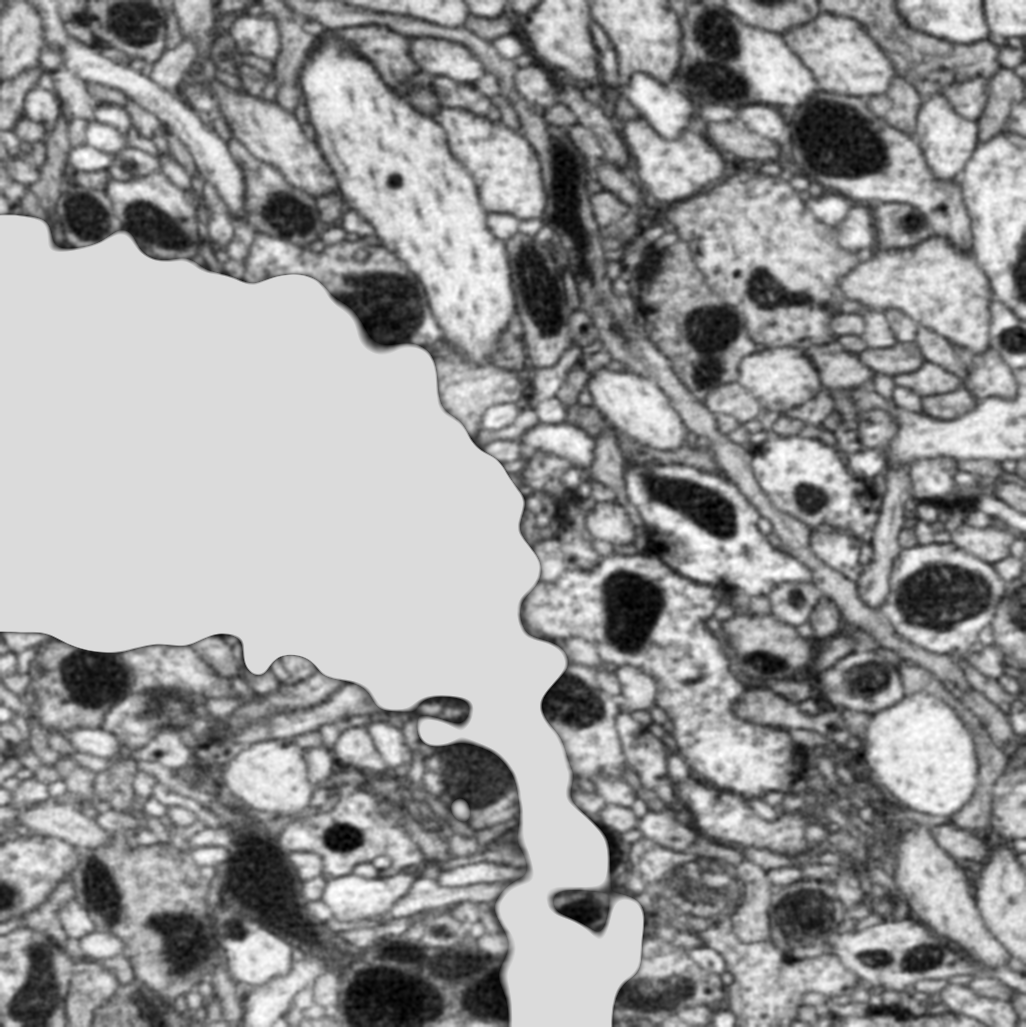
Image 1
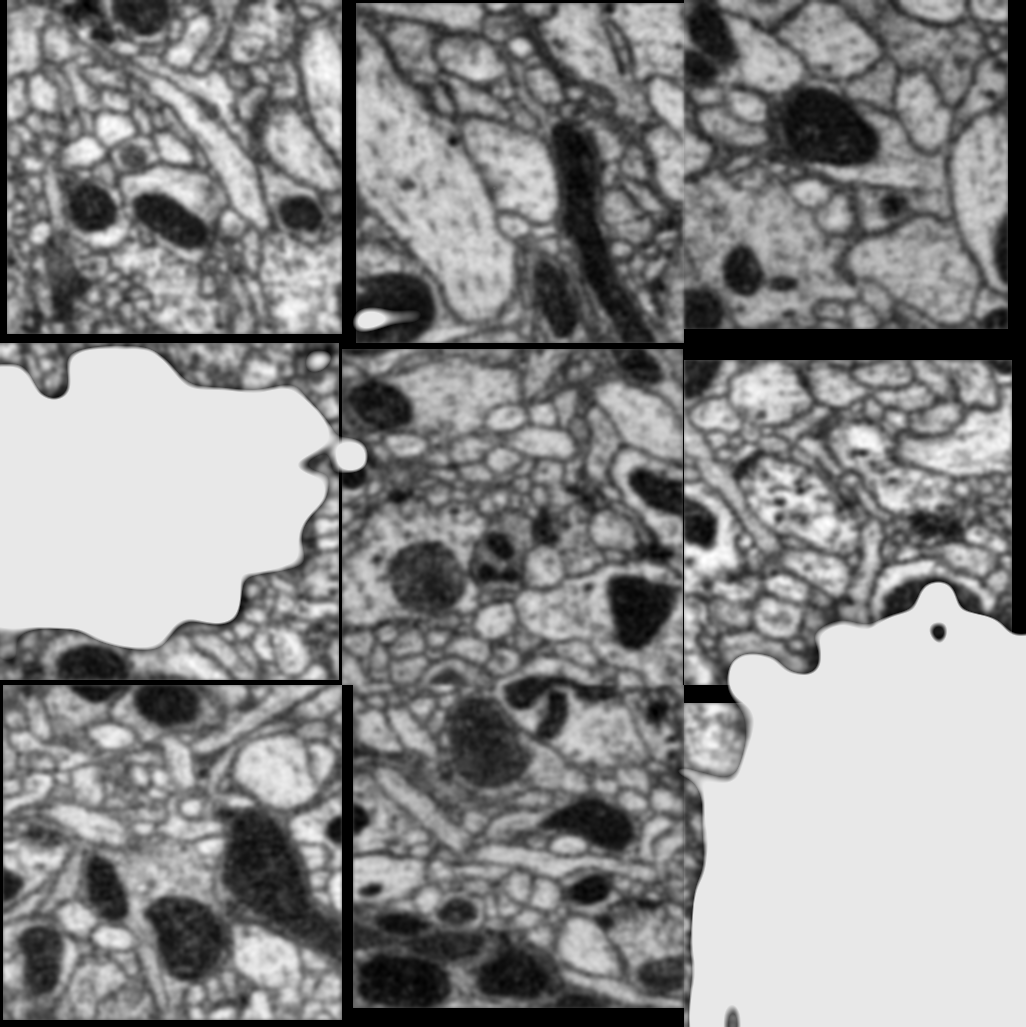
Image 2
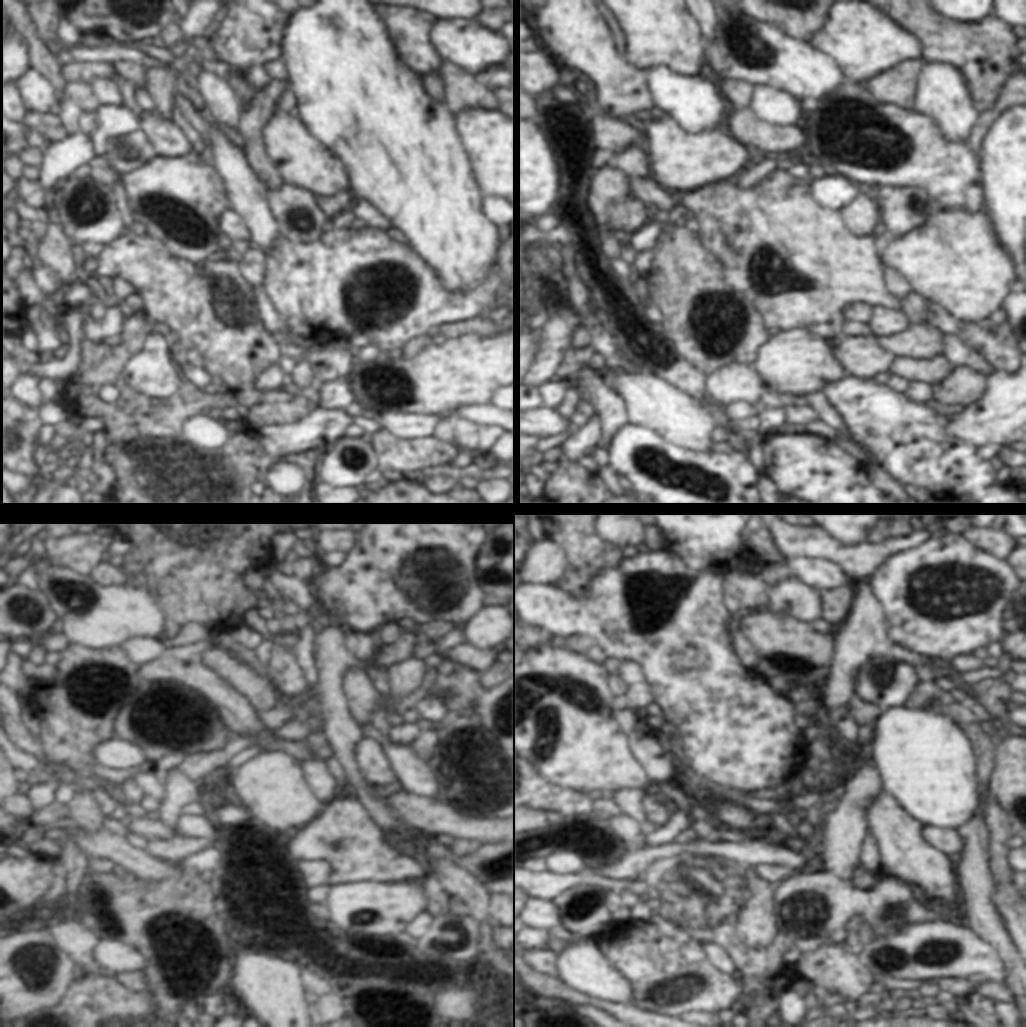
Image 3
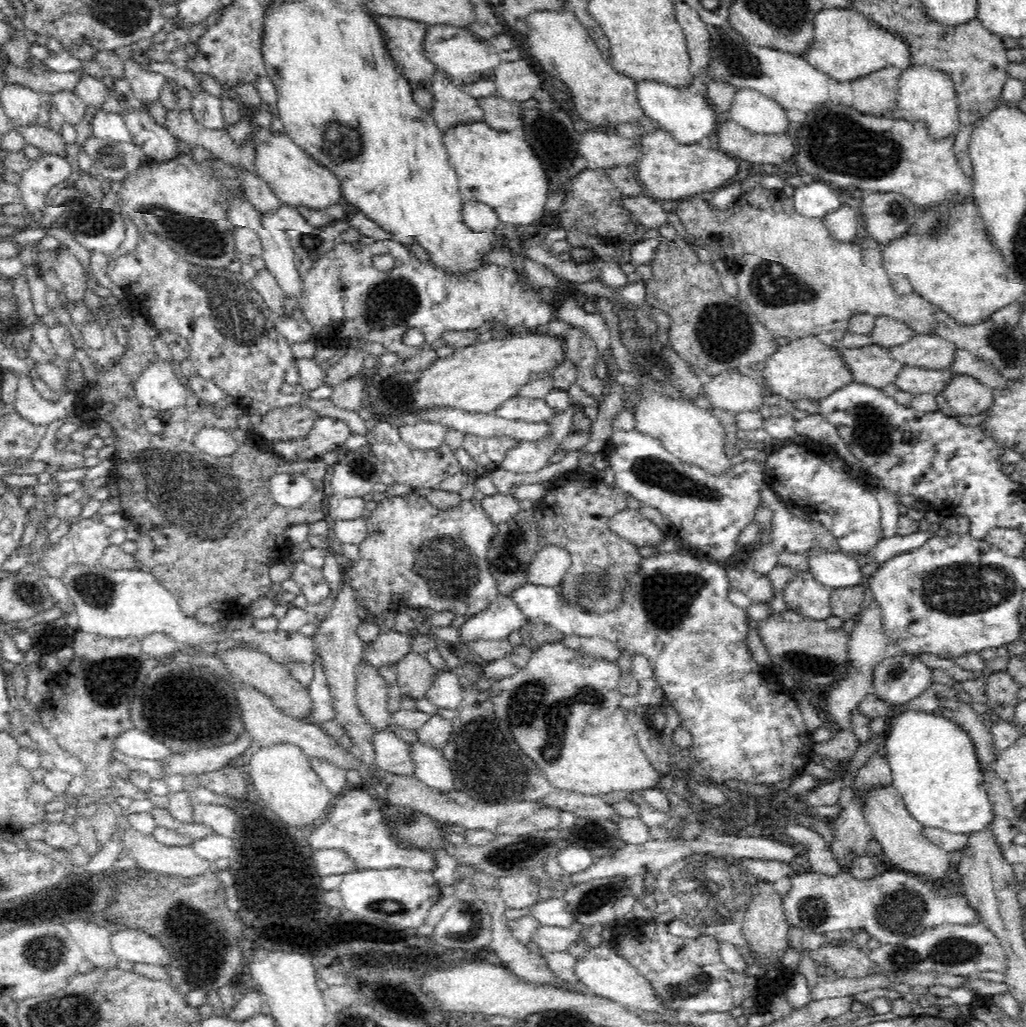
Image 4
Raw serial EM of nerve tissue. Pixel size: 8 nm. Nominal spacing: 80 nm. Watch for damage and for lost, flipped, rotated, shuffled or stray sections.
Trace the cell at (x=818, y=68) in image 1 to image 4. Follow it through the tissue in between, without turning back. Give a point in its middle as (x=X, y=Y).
(x=844, y=45)

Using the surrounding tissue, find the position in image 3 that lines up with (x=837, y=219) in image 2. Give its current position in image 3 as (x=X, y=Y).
(x=863, y=222)

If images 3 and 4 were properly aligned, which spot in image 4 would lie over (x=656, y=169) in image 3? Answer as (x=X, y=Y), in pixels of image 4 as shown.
(x=638, y=179)

